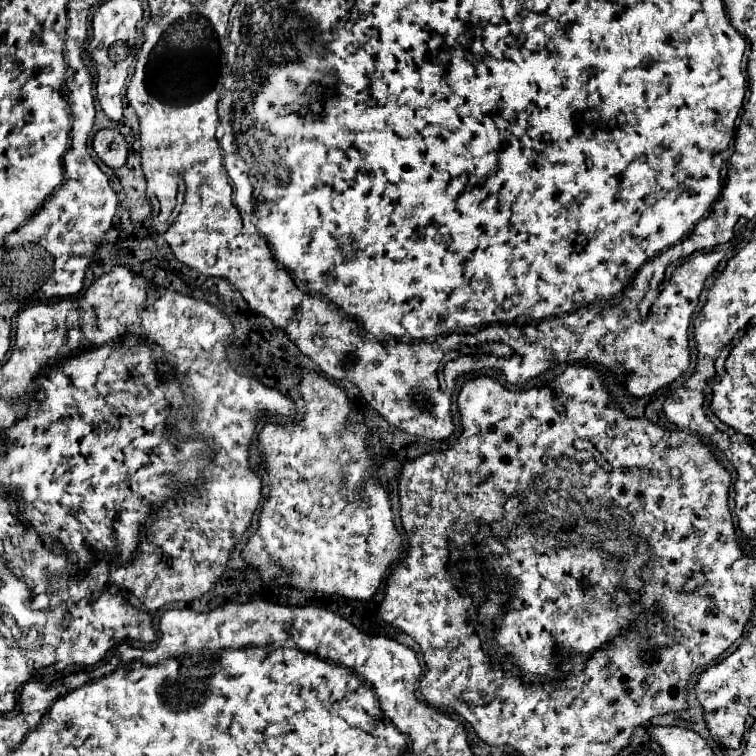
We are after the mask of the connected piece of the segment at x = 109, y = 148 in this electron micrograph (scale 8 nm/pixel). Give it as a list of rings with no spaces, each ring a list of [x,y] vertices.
[[[100,130],[94,136],[92,148],[96,156],[110,168],[120,168],[126,164],[128,144],[118,130]]]

